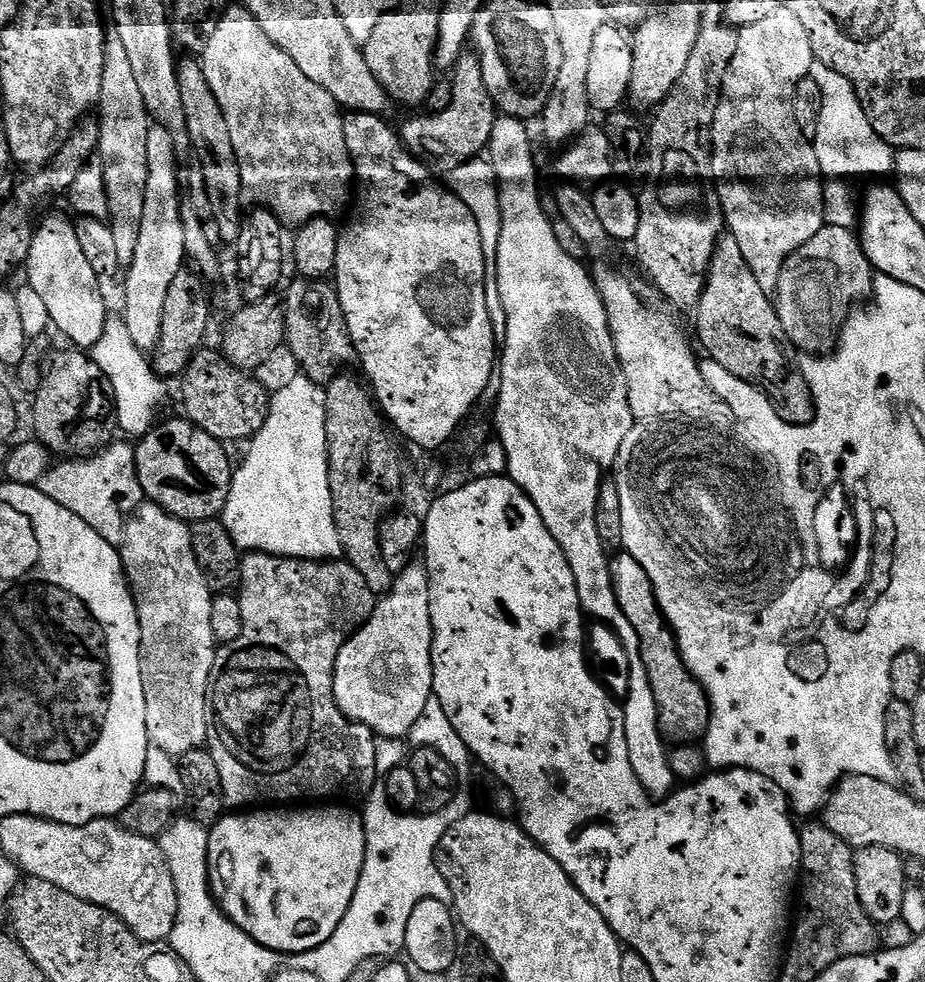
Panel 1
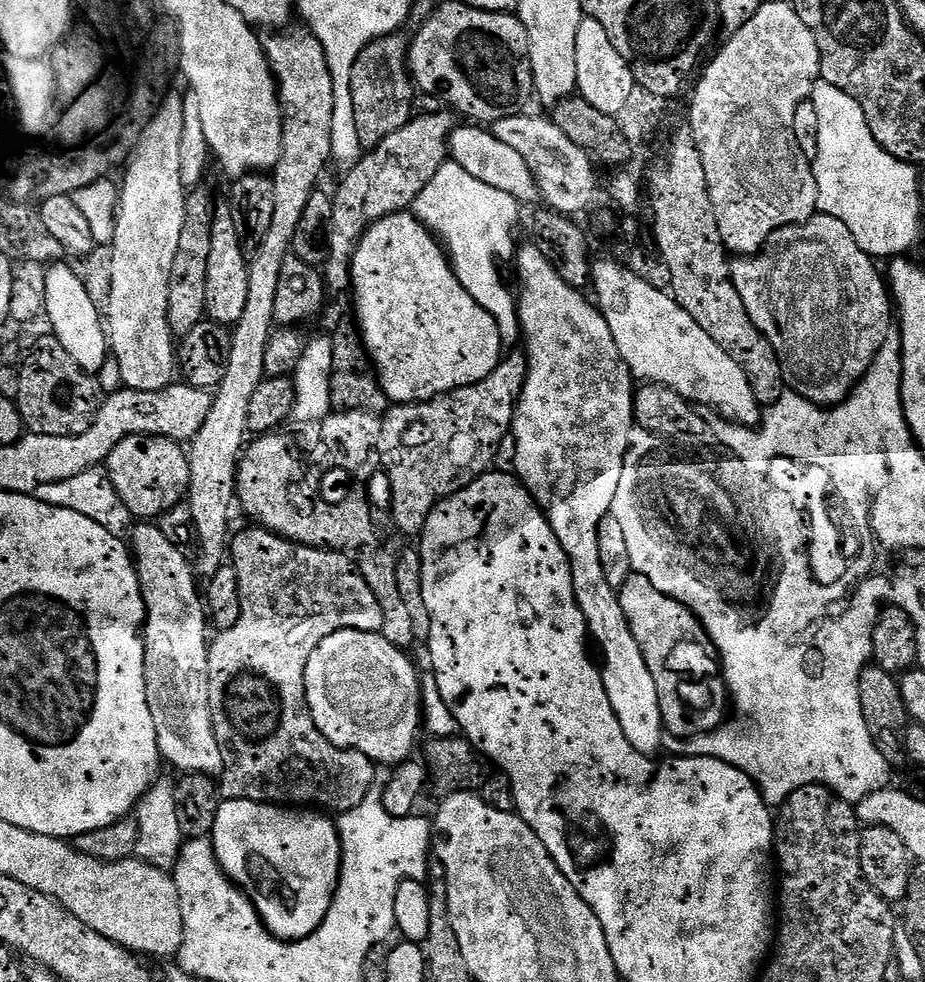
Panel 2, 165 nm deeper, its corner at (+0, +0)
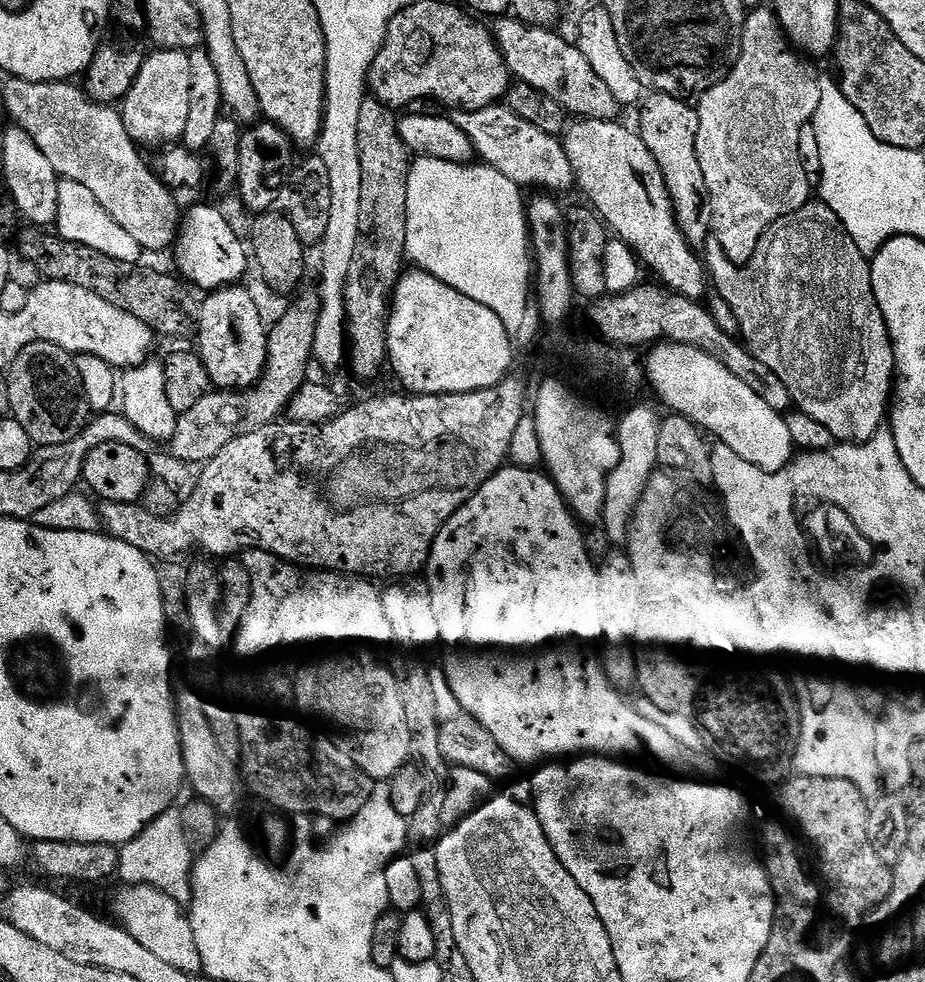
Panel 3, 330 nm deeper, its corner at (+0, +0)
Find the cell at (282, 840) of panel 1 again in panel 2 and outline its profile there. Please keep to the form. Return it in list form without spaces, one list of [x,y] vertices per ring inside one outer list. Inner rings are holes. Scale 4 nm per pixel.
[[[224,800],[218,810],[218,818],[214,818],[210,839],[224,872],[232,879],[233,884],[243,888],[251,896],[257,912],[264,919],[264,925],[272,931],[272,935],[277,936],[280,940],[305,940],[310,933],[318,930],[318,926],[326,918],[332,905],[332,893],[336,891],[336,886],[340,882],[340,834],[337,825],[333,821],[331,824],[327,818],[329,819],[327,815],[316,810],[300,811],[292,806],[260,804],[257,800]]]

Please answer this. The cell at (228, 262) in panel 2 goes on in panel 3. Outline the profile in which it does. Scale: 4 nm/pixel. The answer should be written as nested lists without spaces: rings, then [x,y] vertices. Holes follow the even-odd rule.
[[[225,286],[209,291],[196,313],[195,331],[200,332],[198,355],[208,371],[209,381],[220,390],[251,388],[260,380],[268,357],[268,333],[256,300],[244,286]]]

